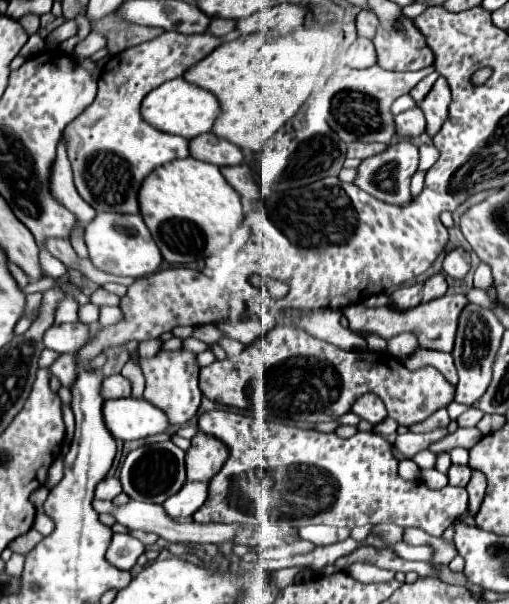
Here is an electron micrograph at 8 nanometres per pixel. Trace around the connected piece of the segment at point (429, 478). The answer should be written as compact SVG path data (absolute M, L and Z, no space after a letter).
M426 470L426 472L422 472L422 482L430 490L440 490L448 484L448 478L446 478L446 474L440 474L438 470Z

